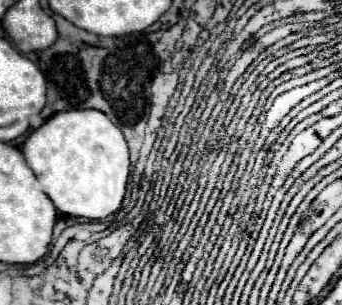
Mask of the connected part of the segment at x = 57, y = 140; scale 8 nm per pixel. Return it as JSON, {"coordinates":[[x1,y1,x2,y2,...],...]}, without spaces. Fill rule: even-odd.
{"coordinates":[[70,109,52,115,22,145,24,159,62,215,106,219,116,213,130,175,128,145,122,131,96,109]]}

